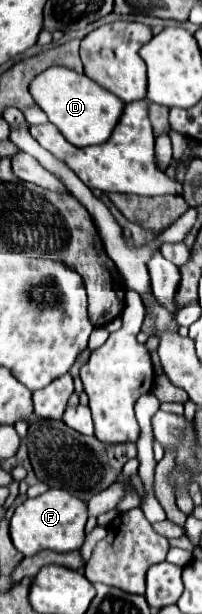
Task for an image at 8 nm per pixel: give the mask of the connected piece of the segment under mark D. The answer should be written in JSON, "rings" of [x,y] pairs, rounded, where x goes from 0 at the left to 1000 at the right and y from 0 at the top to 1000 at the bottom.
{"rings":[[[257,107],[198,117],[149,134],[149,153],[168,166],[218,179],[238,195],[307,215],[307,221],[347,235],[396,241],[455,235],[515,235],[545,225],[564,205],[584,202],[614,176],[614,166],[584,156],[485,140],[426,121],[386,121],[317,107]]]}

